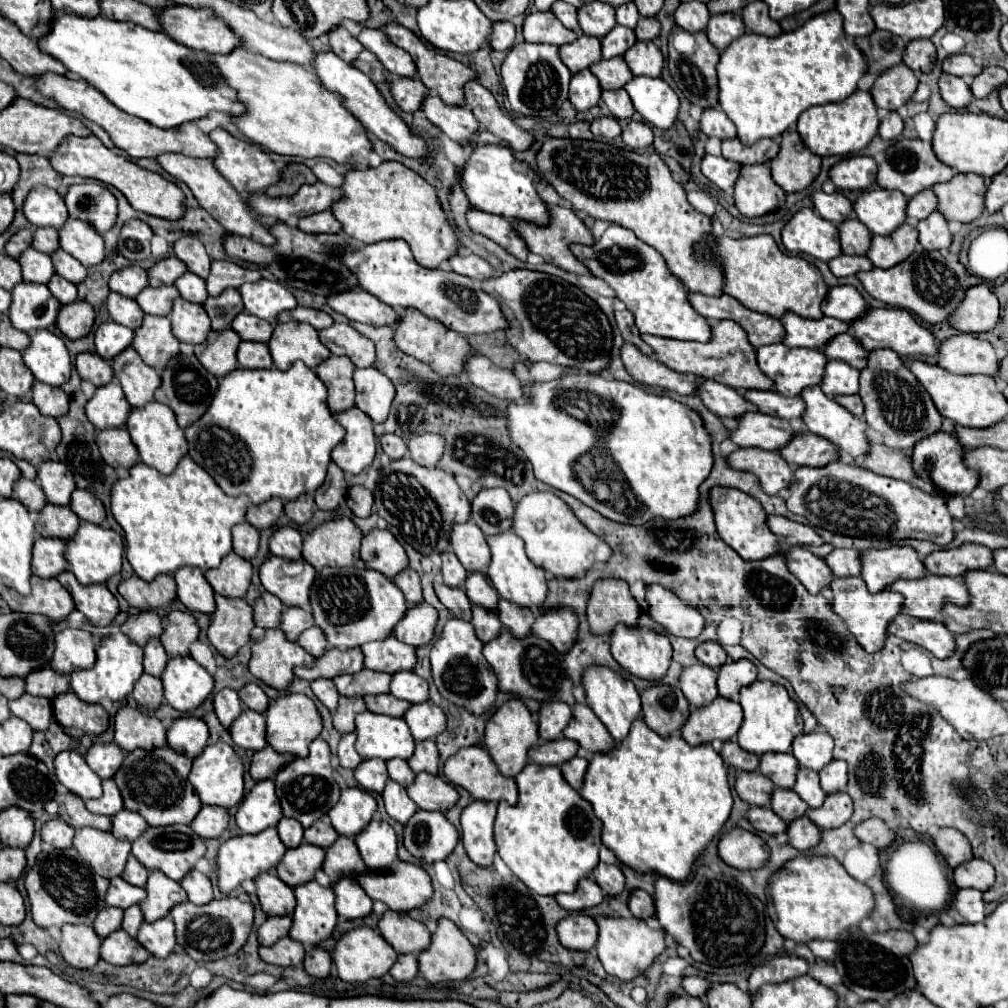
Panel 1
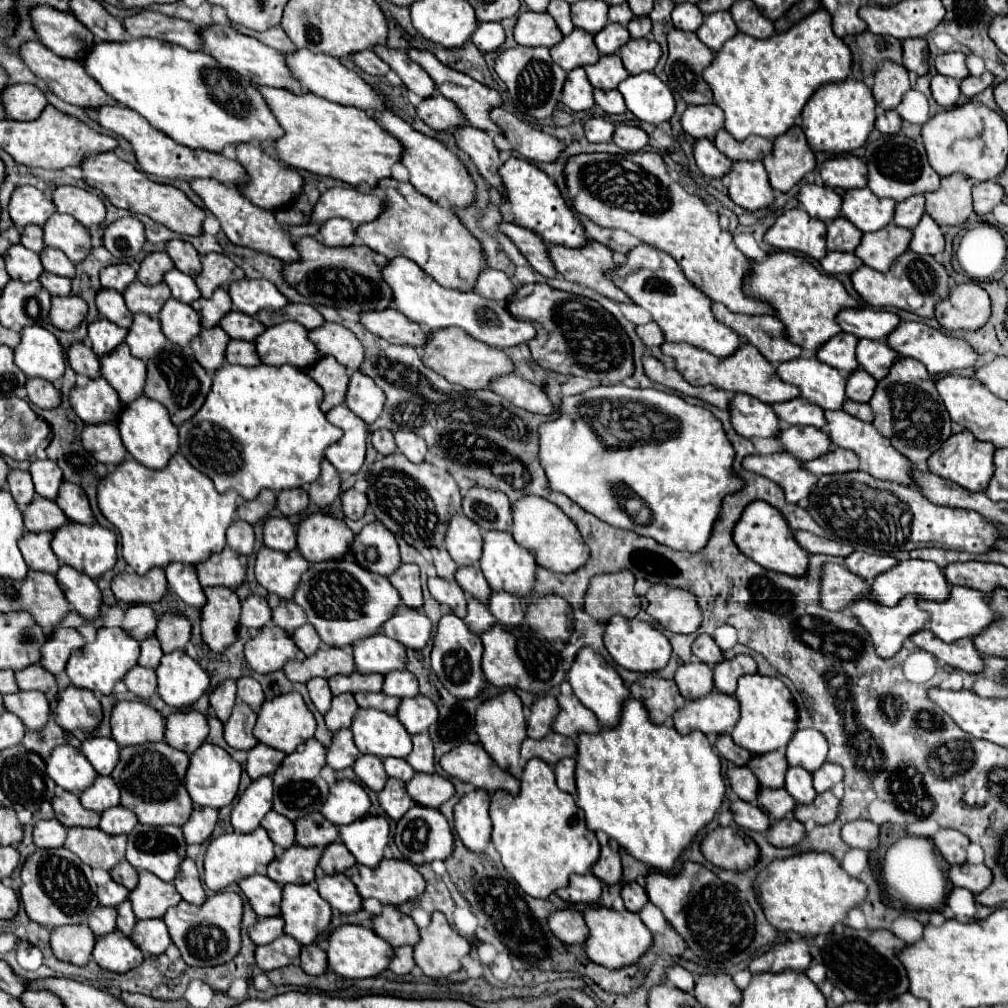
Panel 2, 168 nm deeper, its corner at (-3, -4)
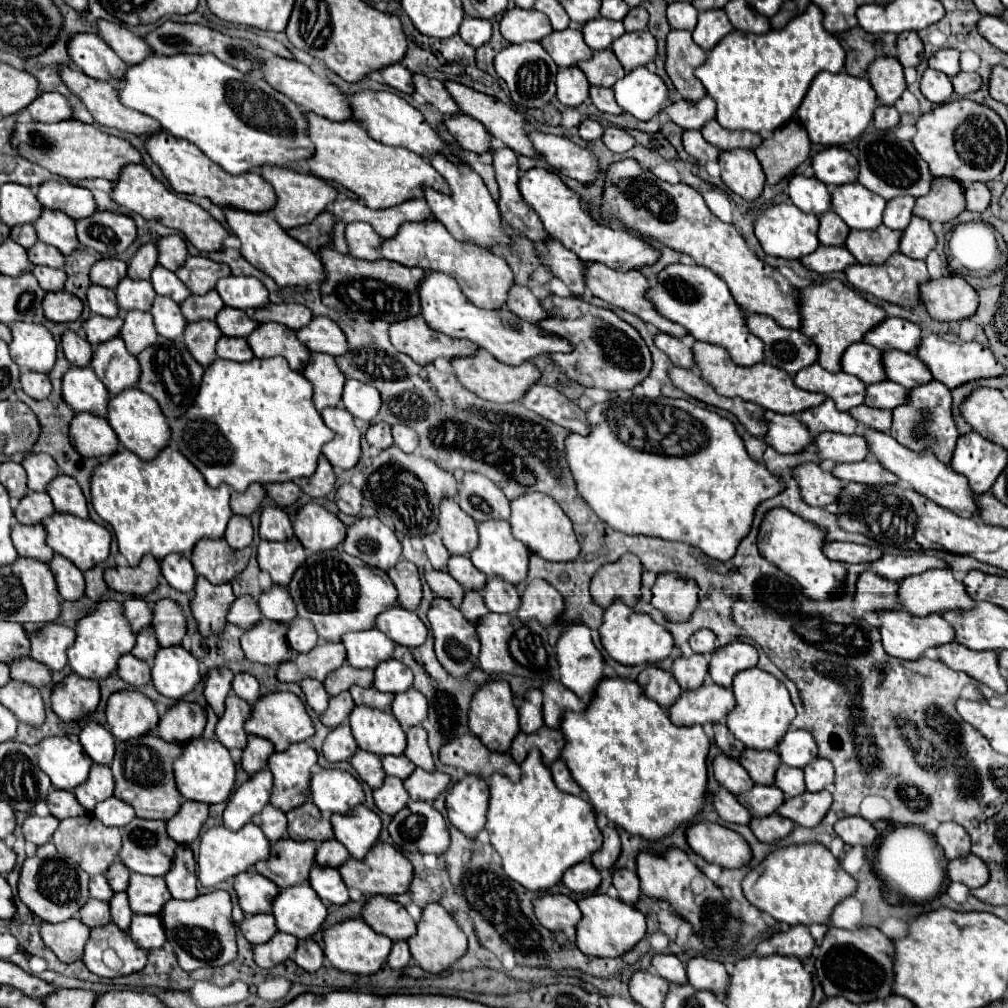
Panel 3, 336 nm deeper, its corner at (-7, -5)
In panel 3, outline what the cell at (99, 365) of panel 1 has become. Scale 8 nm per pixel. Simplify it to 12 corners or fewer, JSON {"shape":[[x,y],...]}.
{"shape":[[73,330],[61,334],[67,360],[89,366],[93,348]]}

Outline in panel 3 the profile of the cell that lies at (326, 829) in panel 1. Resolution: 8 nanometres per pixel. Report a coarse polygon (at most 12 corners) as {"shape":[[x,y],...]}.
{"shape":[[307,802],[287,812],[293,840],[325,842],[331,822]]}

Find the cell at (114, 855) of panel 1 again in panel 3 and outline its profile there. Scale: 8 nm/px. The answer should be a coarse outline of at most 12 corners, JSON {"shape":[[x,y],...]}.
{"shape":[[87,812],[61,820],[51,842],[89,876],[105,874],[121,830]]}

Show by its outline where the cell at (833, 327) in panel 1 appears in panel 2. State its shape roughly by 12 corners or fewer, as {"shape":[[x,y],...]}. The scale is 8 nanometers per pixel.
{"shape":[[837,333],[823,343],[815,359],[853,373],[857,337]]}

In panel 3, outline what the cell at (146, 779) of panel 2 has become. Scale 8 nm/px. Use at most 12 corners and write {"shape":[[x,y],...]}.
{"shape":[[117,742],[115,796],[139,818],[171,818],[179,744]]}

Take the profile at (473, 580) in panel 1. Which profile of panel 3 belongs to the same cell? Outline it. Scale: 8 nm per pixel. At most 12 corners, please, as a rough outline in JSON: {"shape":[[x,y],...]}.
{"shape":[[451,556],[445,570],[467,590],[487,582],[467,556]]}

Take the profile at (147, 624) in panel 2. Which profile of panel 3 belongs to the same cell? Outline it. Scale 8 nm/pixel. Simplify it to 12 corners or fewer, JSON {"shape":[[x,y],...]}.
{"shape":[[141,598],[123,602],[125,618],[137,634],[151,624],[153,612]]}

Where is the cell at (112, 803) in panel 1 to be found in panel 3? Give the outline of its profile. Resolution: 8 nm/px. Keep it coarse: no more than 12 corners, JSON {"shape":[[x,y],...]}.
{"shape":[[93,764],[89,778],[73,790],[87,812],[113,796],[111,768]]}

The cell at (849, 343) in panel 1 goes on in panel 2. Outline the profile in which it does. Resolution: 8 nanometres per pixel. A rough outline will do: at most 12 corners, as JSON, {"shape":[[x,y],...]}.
{"shape":[[859,339],[859,367],[883,379],[897,353],[883,341]]}

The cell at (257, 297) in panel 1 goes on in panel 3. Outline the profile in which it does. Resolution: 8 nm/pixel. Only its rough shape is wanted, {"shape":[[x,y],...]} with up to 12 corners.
{"shape":[[227,276],[215,286],[225,306],[269,304],[267,288],[251,276]]}

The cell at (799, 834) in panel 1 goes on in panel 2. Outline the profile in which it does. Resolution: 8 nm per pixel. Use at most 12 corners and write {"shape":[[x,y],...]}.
{"shape":[[797,819],[771,823],[767,839],[775,847],[795,847],[805,835]]}

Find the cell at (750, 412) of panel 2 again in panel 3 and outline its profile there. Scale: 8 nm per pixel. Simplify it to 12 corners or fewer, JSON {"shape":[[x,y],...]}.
{"shape":[[767,412],[765,442],[797,454],[813,444],[799,416]]}

